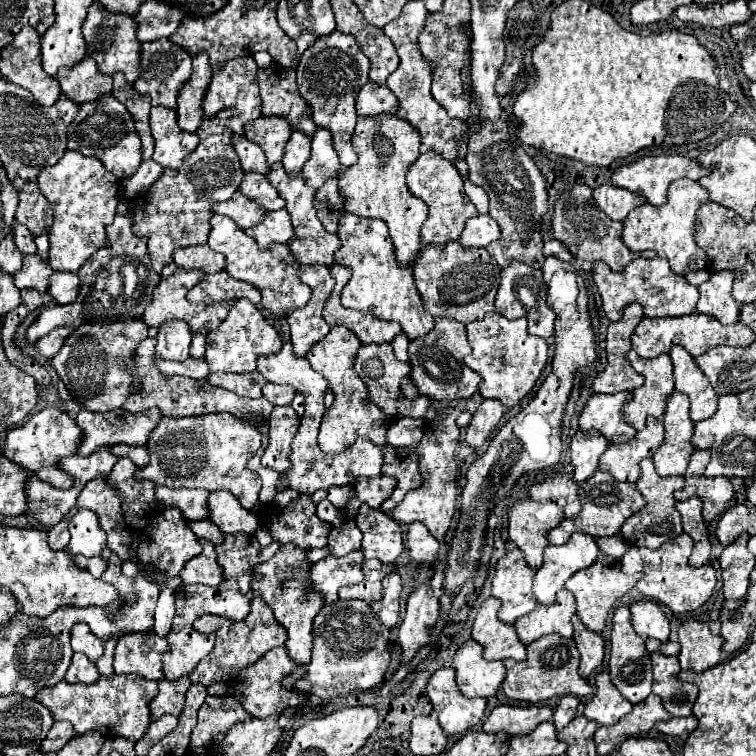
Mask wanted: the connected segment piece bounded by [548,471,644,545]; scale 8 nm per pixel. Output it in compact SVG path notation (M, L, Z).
M598 471L584 485L580 485L578 493L580 493L582 511L572 519L562 521L556 529L552 529L548 533L550 545L564 545L570 539L570 535L576 533L576 531L588 533L592 537L612 537L620 531L620 527L624 525L624 521L630 515L644 509L644 499L642 499L642 495L640 495L640 491L636 489L634 483L620 483L610 473L602 473L602 471Z

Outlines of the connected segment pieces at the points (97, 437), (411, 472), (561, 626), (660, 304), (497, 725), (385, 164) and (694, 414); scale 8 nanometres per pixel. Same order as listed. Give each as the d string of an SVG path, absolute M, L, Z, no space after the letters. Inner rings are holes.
M82 409L76 417L78 427L84 433L84 441L78 447L80 455L90 455L102 445L116 445L116 443L126 443L126 445L146 445L148 435L152 429L160 423L164 415L158 409L148 409L144 413L128 413L126 409L114 409L112 413L92 413L88 409Z
M388 447L384 451L384 465L382 465L382 473L384 475L392 475L398 479L398 485L392 493L392 501L402 501L402 497L412 491L418 489L420 483L424 481L420 477L420 469L418 469L418 461L420 461L420 453L416 453L414 449L396 449L396 447Z
M568 589L558 591L554 605L538 605L532 613L520 617L514 627L520 641L526 645L548 635L558 633L562 637L572 637L572 615L576 613L576 599Z
M652 257L652 259L638 258L631 261L621 272L614 273L606 263L594 263L594 283L602 295L602 309L610 321L620 321L622 309L630 303L640 303L644 307L644 315L650 319L656 317L678 317L692 313L698 301L698 289L672 273L666 257Z
M500 705L494 707L482 725L486 733L504 731L508 735L528 735L540 723L552 719L552 707L548 705Z
M380 115L376 119L358 117L352 147L358 153L358 163L348 167L338 179L346 211L358 217L382 219L388 225L398 265L412 267L422 249L420 227L428 219L428 207L424 201L412 197L406 187L406 171L420 155L420 133L396 115Z
M680 345L672 347L670 357L674 361L676 391L690 397L690 417L692 421L708 419L718 409L718 393L712 389L708 377L696 365L694 357Z

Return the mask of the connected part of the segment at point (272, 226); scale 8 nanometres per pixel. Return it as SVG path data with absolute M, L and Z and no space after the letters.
M280 209L280 211L266 213L266 219L256 227L246 229L246 233L258 243L260 249L270 249L276 243L286 245L288 241L292 241L294 227L292 227L288 211Z

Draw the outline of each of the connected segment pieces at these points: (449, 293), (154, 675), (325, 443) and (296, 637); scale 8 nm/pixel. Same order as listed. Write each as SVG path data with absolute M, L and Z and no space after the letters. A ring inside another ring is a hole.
M450 241L444 247L426 245L414 265L414 281L424 301L424 309L432 317L448 317L468 325L494 311L494 297L500 285L500 265L486 249L464 247L460 241Z
M132 631L118 639L114 651L114 673L142 675L146 679L162 679L164 667L160 657L168 651L166 637L158 637L154 631Z
M332 327L330 333L320 339L310 351L308 351L308 361L312 365L314 371L318 371L322 377L328 379L330 389L334 393L334 405L324 413L322 417L322 425L320 425L320 435L318 435L318 443L322 451L334 453L334 451L344 451L352 445L352 441L356 441L358 437L366 437L372 443L376 443L380 449L384 449L386 443L386 431L390 427L390 423L394 421L392 417L386 417L368 397L368 389L366 385L360 381L360 377L354 373L352 363L356 357L356 351L360 347L360 339L344 327Z
M280 545L278 553L272 555L268 561L256 565L256 573L252 579L252 593L254 597L260 597L264 603L268 603L276 615L276 619L284 625L284 629L288 631L288 655L298 661L304 663L302 669L294 671L294 675L284 679L286 687L292 687L294 681L298 677L304 675L306 665L310 661L310 649L312 649L312 619L318 615L320 607L324 605L324 597L320 597L320 593L312 593L312 589L308 589L308 569L312 569L312 561L308 561L306 557L308 553L304 553L304 549L296 549L296 545Z

